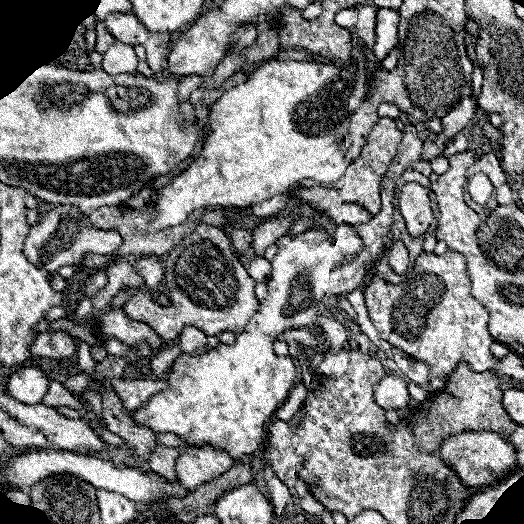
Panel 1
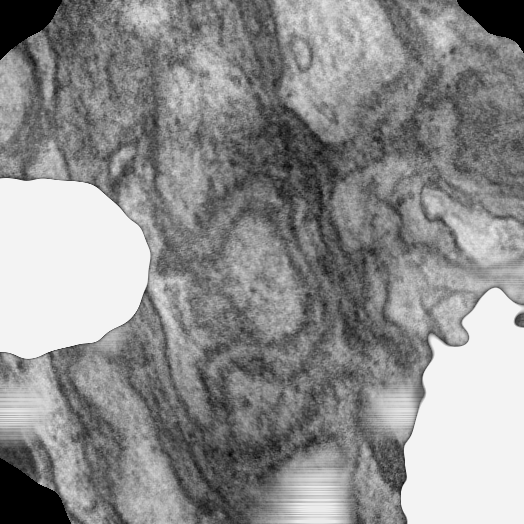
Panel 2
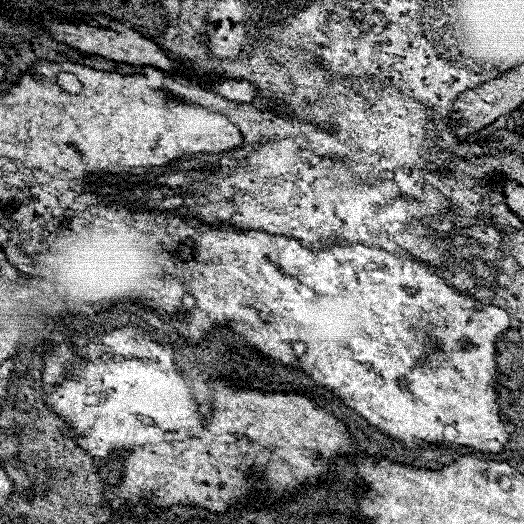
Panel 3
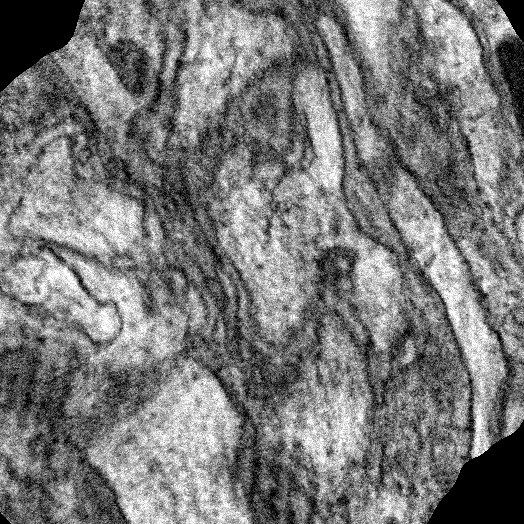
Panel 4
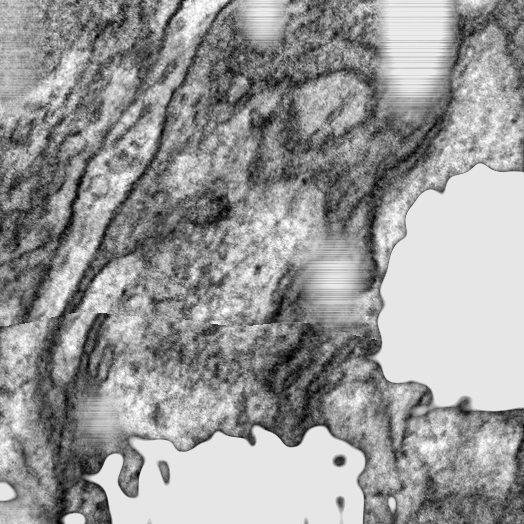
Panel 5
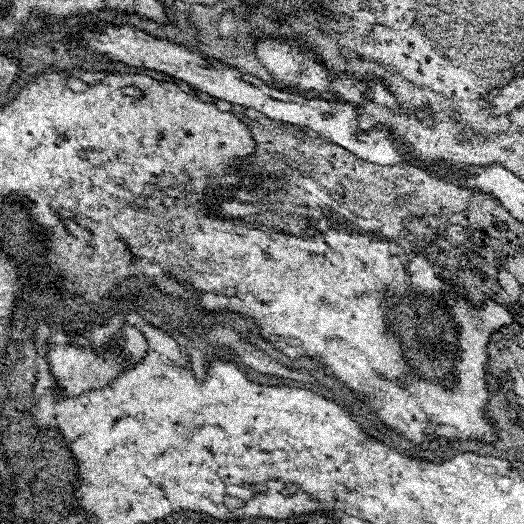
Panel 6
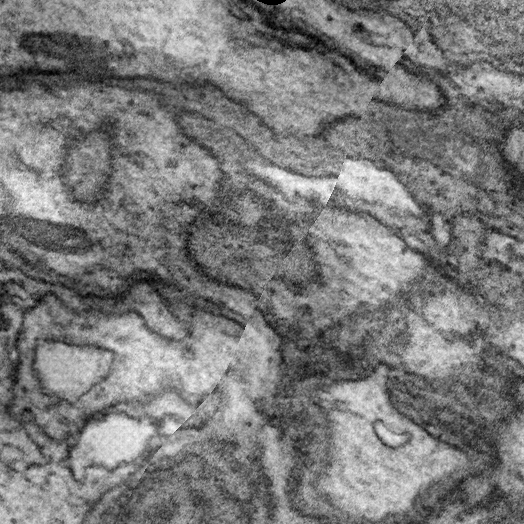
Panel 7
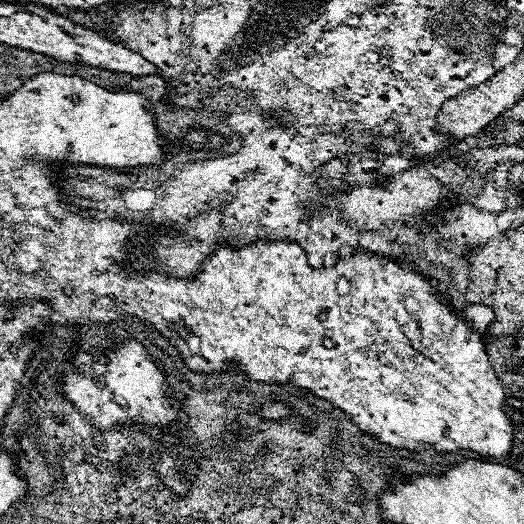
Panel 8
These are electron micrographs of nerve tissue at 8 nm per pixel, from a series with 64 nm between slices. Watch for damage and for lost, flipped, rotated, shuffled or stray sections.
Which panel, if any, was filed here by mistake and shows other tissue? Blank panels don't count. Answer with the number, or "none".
1

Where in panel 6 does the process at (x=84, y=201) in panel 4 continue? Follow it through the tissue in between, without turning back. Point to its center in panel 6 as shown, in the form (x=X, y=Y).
(x=77, y=369)

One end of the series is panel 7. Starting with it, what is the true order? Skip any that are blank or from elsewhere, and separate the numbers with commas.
7, 2, 4, 5, 6, 3, 8

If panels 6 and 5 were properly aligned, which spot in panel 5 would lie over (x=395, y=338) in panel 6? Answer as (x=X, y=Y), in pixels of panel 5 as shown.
(x=329, y=139)

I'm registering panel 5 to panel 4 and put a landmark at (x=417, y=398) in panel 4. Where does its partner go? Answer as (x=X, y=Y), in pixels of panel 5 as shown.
(x=262, y=47)

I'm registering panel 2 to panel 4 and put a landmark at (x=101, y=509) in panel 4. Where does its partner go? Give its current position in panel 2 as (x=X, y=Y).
(x=408, y=18)

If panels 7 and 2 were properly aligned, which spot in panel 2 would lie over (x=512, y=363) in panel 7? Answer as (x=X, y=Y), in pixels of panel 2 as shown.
(x=174, y=11)

